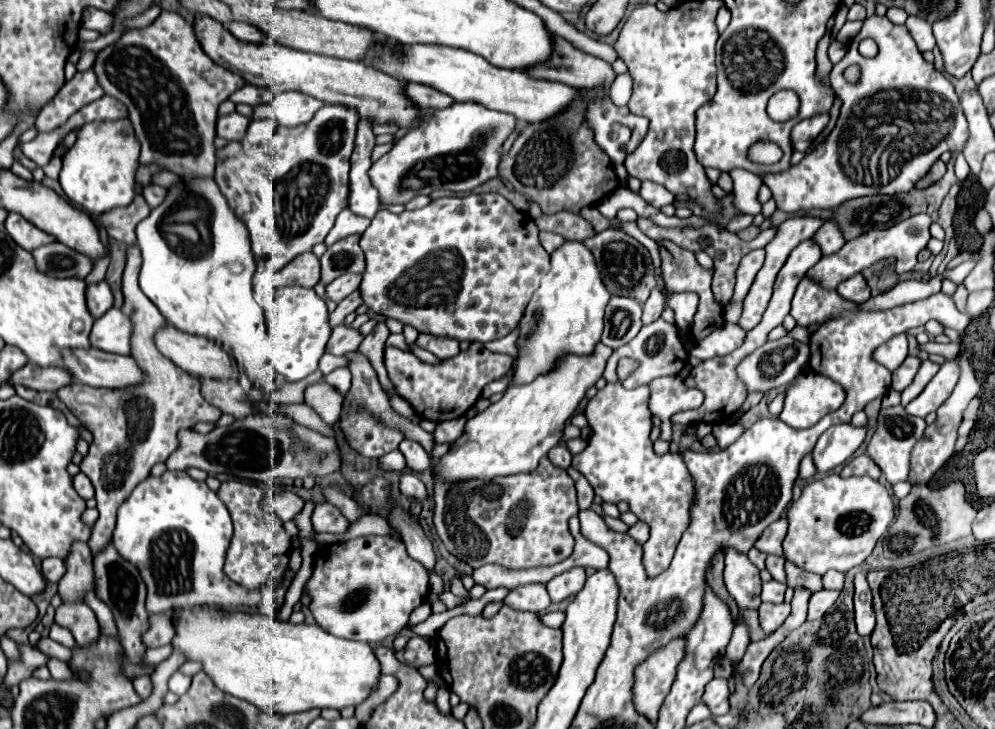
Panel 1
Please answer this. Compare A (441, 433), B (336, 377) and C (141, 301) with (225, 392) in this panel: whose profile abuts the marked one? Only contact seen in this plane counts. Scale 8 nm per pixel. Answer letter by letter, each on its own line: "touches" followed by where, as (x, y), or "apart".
A: apart
B: apart
C: touches (207, 400)

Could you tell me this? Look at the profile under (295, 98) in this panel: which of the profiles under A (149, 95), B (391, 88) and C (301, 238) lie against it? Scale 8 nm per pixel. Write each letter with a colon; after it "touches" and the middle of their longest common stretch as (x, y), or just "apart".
A: apart
B: touches (301, 92)
C: touches (311, 117)

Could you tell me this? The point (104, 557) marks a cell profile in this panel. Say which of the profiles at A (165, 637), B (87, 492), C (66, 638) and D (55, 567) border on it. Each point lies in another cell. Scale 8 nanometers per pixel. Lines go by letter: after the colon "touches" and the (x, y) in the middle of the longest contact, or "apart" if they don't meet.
A: touches (144, 632)
B: apart
C: apart
D: apart

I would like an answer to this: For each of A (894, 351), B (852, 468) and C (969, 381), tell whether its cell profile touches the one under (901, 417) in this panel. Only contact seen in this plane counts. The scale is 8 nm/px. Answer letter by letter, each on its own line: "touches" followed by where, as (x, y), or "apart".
A: apart
B: touches (874, 461)
C: touches (911, 451)

